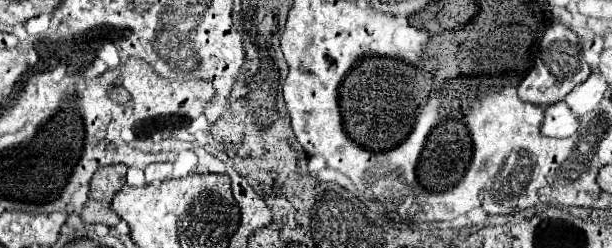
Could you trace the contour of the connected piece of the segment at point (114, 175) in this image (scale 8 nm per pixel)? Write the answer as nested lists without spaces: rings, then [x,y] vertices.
[[[125,165],[103,167],[93,175],[89,183],[91,185],[89,199],[81,211],[81,219],[85,223],[103,223],[107,227],[115,227],[121,221],[119,215],[111,209],[111,201],[113,195],[125,185],[125,175],[127,175]]]

